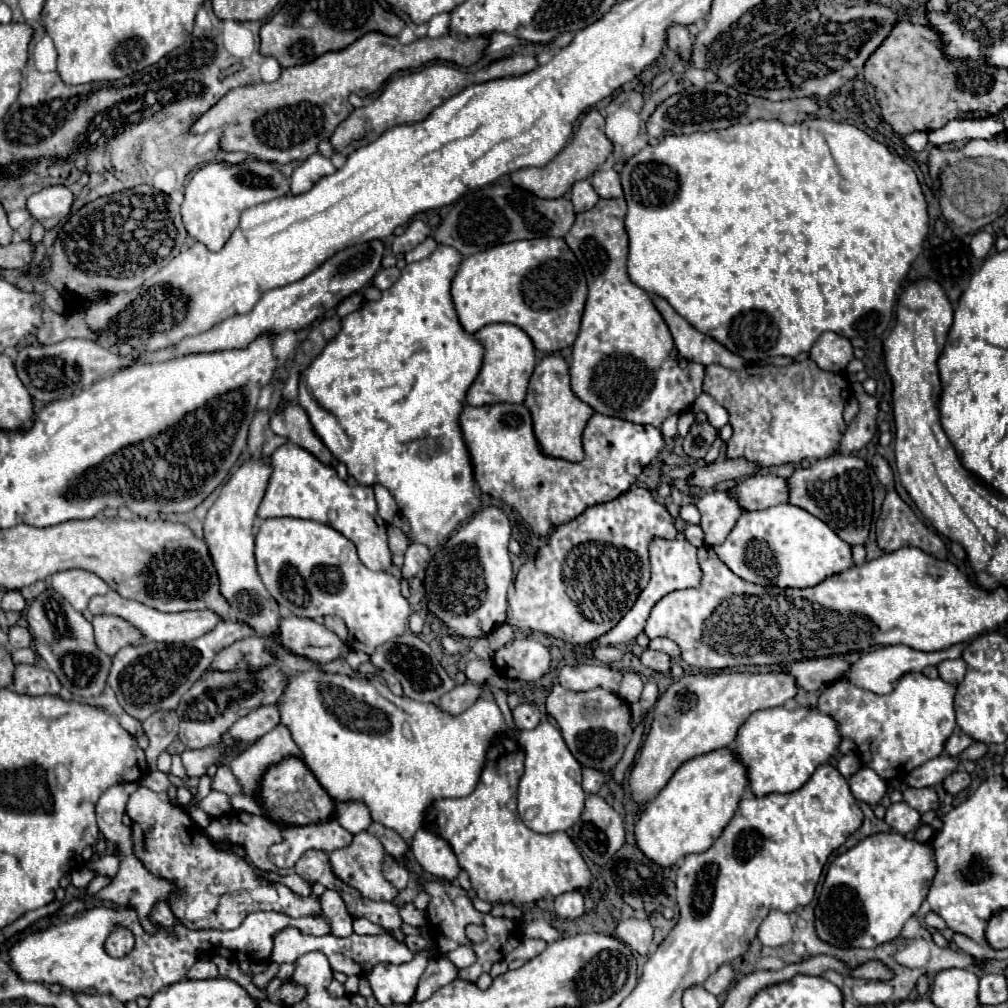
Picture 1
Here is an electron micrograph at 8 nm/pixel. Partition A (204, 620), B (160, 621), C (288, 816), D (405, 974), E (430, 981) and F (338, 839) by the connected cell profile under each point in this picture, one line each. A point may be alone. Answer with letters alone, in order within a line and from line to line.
A B
C
D
E
F

